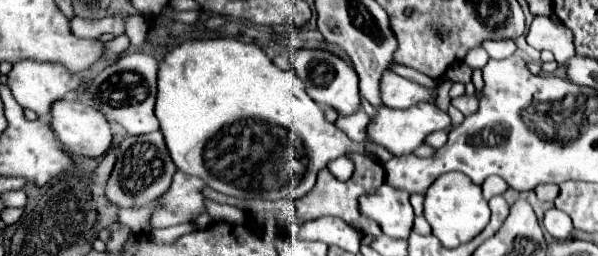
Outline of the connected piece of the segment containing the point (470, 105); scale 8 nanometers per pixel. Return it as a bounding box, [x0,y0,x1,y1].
[452,95,478,115]

